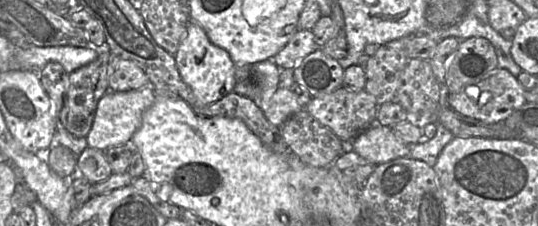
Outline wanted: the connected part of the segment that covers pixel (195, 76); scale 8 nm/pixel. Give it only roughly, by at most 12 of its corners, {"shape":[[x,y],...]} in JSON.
{"shape":[[189,22],[174,57],[202,105],[233,92],[235,63]]}

